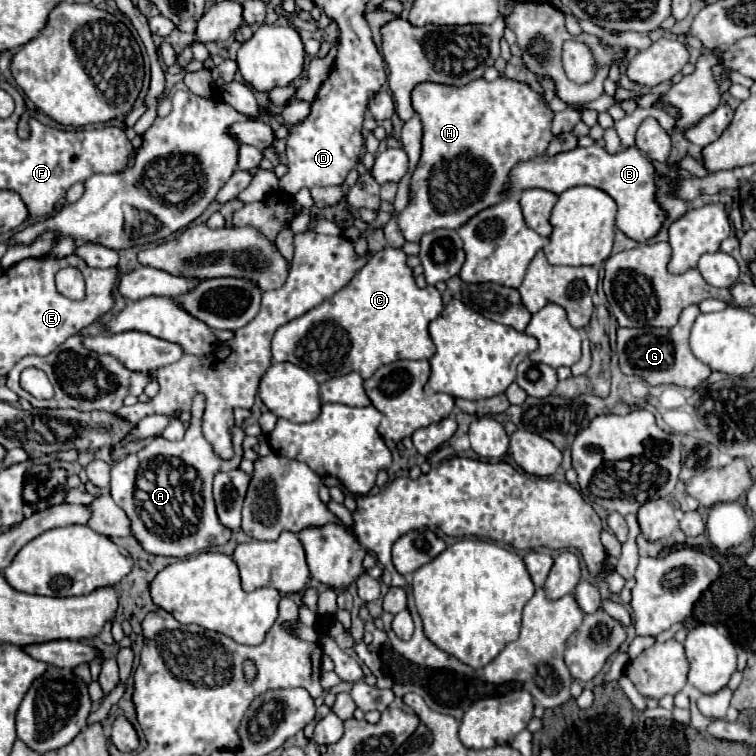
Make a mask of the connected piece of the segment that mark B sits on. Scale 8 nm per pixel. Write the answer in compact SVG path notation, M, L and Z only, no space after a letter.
M594 143L592 147L576 147L572 151L558 153L554 157L542 155L542 157L534 157L530 161L518 163L508 177L510 195L522 189L530 189L530 187L546 189L546 191L560 195L562 191L576 187L576 185L590 185L590 187L606 191L618 205L616 227L634 241L644 243L652 239L666 219L666 213L658 207L654 199L654 193L656 193L654 167L650 159L636 147L630 147L616 155L610 155L600 143Z

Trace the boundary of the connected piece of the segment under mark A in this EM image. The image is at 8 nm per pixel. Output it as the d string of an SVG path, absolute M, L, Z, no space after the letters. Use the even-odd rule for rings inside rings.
M196 393L192 397L192 423L184 435L182 441L166 441L164 437L154 437L144 449L140 449L134 455L128 455L126 459L118 461L112 465L112 481L110 481L110 495L116 501L118 507L124 509L124 513L130 519L130 529L132 535L138 539L138 543L142 545L142 549L150 555L160 555L160 557L188 557L200 551L206 551L208 547L218 547L224 545L230 539L230 531L216 519L216 507L214 507L214 499L212 499L212 477L218 471L232 471L240 465L242 459L242 439L244 439L244 431L242 428L234 426L232 428L232 449L234 449L234 457L232 459L220 459L212 445L204 439L202 435L202 413L204 413L204 395ZM178 459L186 465L192 467L196 471L198 479L182 479L184 475L184 467L178 465Z

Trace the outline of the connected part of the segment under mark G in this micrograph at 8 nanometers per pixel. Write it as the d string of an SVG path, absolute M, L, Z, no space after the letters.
M688 305L682 309L680 319L674 327L662 329L662 327L642 327L642 329L618 329L618 343L616 353L620 359L620 369L624 375L638 375L650 385L680 385L686 389L698 387L704 379L710 377L712 369L698 361L690 347L688 347L688 335L692 329L692 323L696 315L700 313L698 305Z

